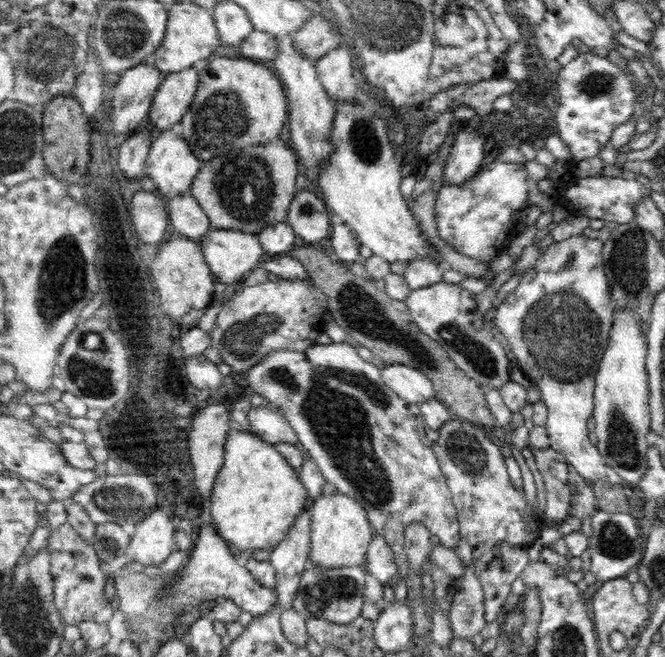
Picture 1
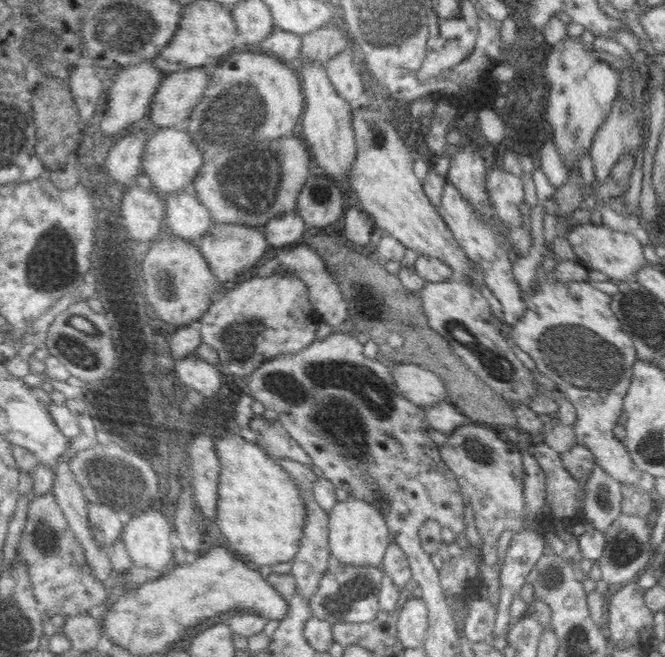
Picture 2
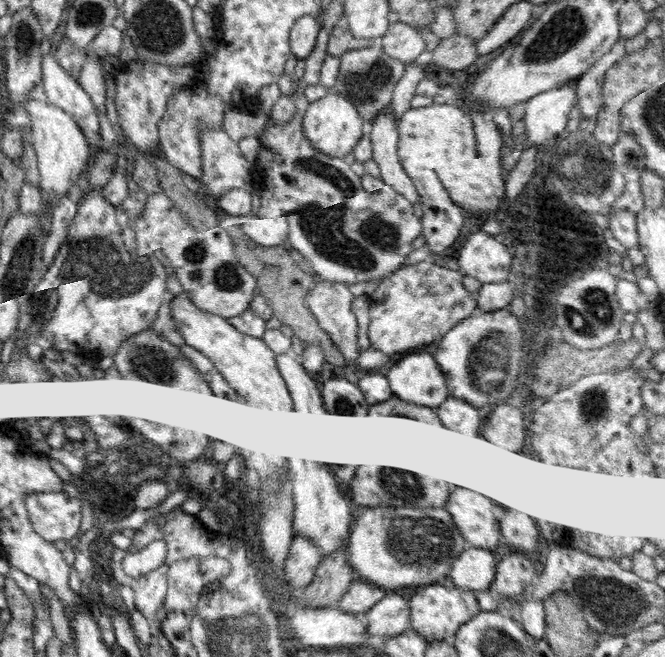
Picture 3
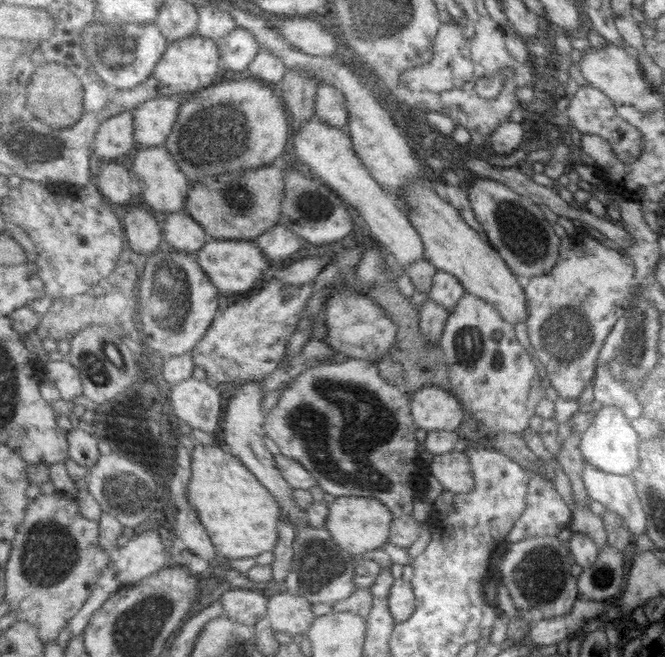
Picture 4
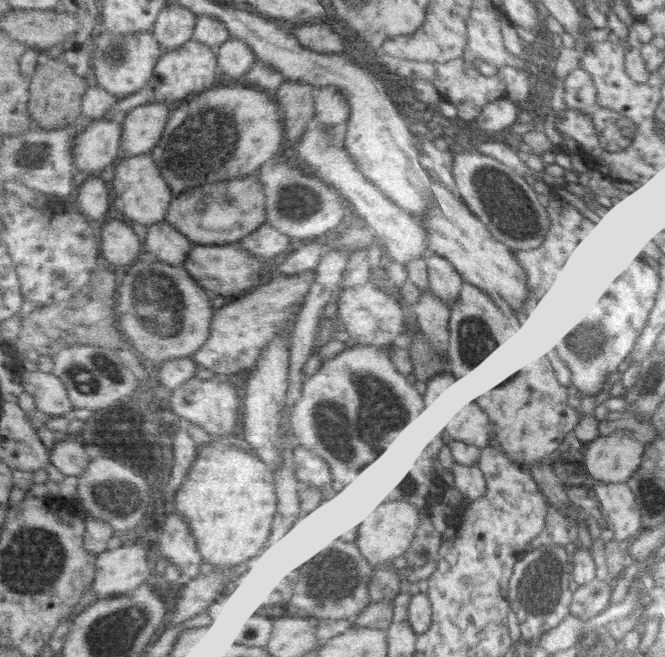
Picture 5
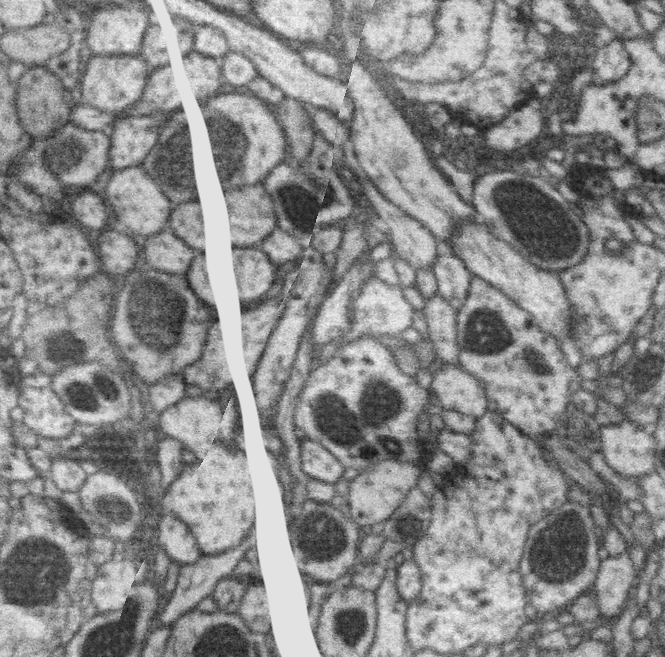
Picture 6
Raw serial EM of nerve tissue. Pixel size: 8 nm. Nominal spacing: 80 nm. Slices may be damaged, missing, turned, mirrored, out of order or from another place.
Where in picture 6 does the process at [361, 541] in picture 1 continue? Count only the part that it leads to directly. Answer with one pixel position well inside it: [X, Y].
[374, 497]

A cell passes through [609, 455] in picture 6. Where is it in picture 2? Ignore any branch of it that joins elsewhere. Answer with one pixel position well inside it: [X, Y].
[650, 410]

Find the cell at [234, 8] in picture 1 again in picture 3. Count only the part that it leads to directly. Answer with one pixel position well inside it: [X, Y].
[387, 616]

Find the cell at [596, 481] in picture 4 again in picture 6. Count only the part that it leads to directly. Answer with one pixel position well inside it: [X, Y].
[664, 509]

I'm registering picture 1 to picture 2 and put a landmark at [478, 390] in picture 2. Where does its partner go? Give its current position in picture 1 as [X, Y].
[467, 389]

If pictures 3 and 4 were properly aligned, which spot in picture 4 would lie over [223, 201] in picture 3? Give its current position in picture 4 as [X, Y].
[454, 438]

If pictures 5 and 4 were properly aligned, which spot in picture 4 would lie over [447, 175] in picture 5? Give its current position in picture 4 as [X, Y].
[466, 210]

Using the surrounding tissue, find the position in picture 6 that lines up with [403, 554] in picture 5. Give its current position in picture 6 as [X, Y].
[391, 525]

